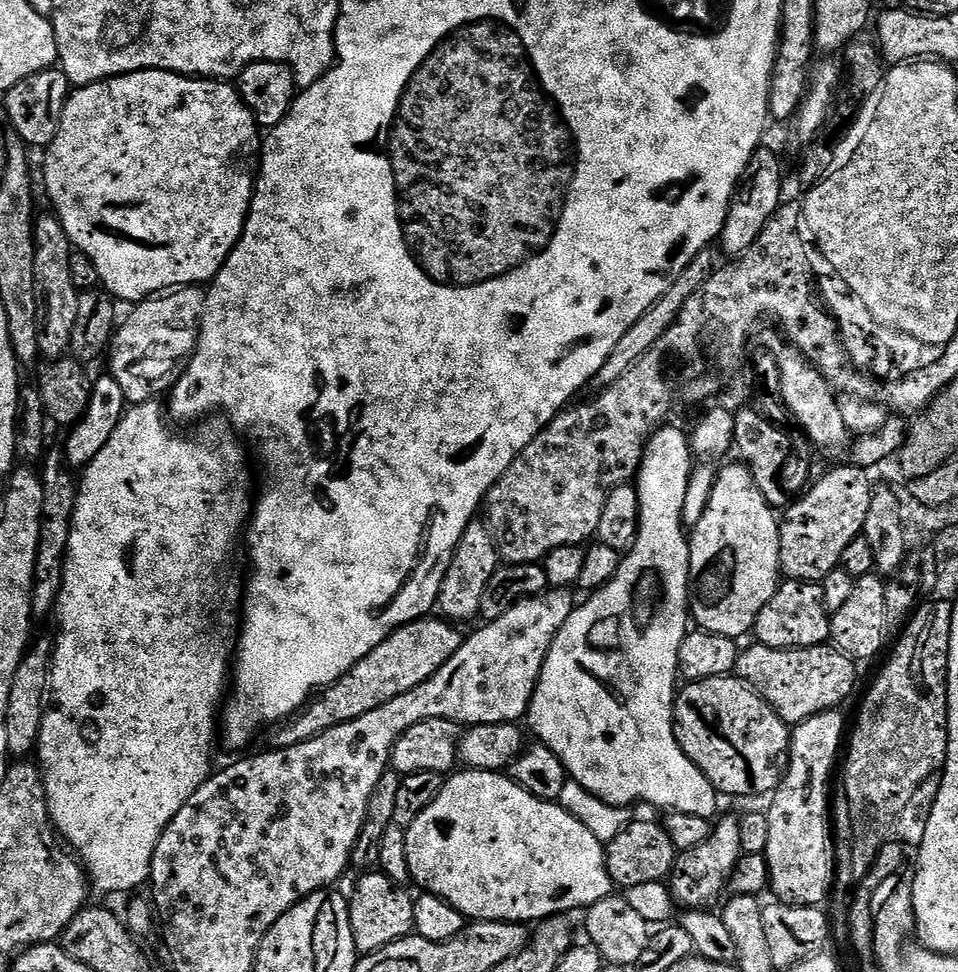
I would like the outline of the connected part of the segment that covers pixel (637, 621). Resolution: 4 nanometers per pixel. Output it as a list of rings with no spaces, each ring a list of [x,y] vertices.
[[[665,426],[665,427],[663,427],[663,428],[660,428],[660,429],[658,429],[658,431],[657,431],[657,432],[655,432],[655,434],[653,434],[653,435],[652,435],[652,439],[651,439],[651,440],[649,440],[649,441],[648,441],[648,449],[647,449],[647,451],[645,451],[645,452],[644,452],[644,461],[643,461],[643,463],[642,463],[642,464],[641,464],[641,467],[640,467],[640,471],[639,471],[639,473],[638,473],[638,475],[637,475],[637,476],[636,476],[636,477],[635,477],[635,480],[634,480],[634,487],[635,487],[635,490],[636,490],[636,493],[637,493],[637,494],[638,494],[638,502],[639,502],[639,503],[640,503],[640,530],[639,530],[639,532],[638,532],[638,534],[637,534],[637,535],[636,535],[636,541],[635,541],[635,542],[634,542],[634,546],[633,546],[633,547],[632,547],[632,548],[631,548],[631,550],[630,550],[630,551],[628,551],[628,553],[627,553],[627,554],[626,554],[626,555],[625,555],[625,556],[624,556],[624,557],[623,557],[623,559],[621,559],[621,562],[620,562],[620,565],[619,565],[619,566],[618,566],[618,574],[616,574],[616,575],[615,575],[615,576],[614,576],[614,578],[613,578],[613,579],[612,579],[612,580],[611,580],[611,582],[610,582],[610,583],[608,583],[608,584],[607,584],[607,586],[605,586],[605,588],[599,588],[599,590],[597,590],[597,592],[594,592],[594,593],[591,593],[591,595],[589,595],[589,596],[588,596],[588,597],[587,597],[587,599],[588,599],[588,601],[586,601],[586,602],[585,602],[585,604],[584,604],[584,601],[583,601],[583,602],[580,602],[580,603],[577,603],[577,605],[576,605],[576,609],[575,609],[575,610],[573,610],[573,611],[572,611],[572,613],[571,613],[571,614],[570,614],[570,618],[566,618],[566,626],[562,626],[562,630],[558,630],[558,638],[554,638],[554,642],[553,642],[553,643],[552,643],[552,645],[551,645],[551,646],[550,646],[550,650],[549,650],[549,651],[548,651],[548,657],[547,657],[547,658],[546,658],[546,662],[545,662],[545,663],[544,663],[544,665],[543,665],[543,666],[542,666],[542,670],[541,670],[541,671],[540,671],[540,677],[539,677],[539,678],[537,678],[537,680],[536,680],[536,692],[535,692],[535,694],[533,694],[533,695],[532,695],[532,701],[531,701],[531,702],[530,702],[530,706],[529,706],[529,707],[528,707],[528,714],[527,714],[527,717],[526,717],[526,724],[527,724],[527,727],[528,727],[528,728],[529,728],[529,729],[530,729],[530,732],[531,732],[531,728],[530,728],[530,727],[532,727],[532,732],[533,732],[533,734],[534,734],[534,735],[536,735],[536,737],[535,737],[535,739],[536,739],[536,740],[537,740],[537,741],[539,741],[539,743],[541,743],[541,744],[544,744],[544,745],[546,745],[546,746],[547,746],[547,747],[548,747],[548,748],[549,748],[549,749],[550,749],[550,750],[554,750],[554,754],[558,754],[558,758],[559,758],[559,759],[560,759],[560,761],[561,761],[561,762],[562,762],[562,766],[566,766],[566,770],[567,770],[567,771],[568,771],[568,774],[569,774],[569,777],[571,777],[571,779],[572,779],[572,780],[573,780],[573,781],[576,781],[576,782],[577,782],[577,783],[579,783],[579,784],[581,784],[581,786],[582,786],[582,787],[584,787],[584,788],[585,788],[585,789],[586,789],[586,790],[587,790],[587,791],[588,791],[588,792],[589,792],[589,793],[590,793],[590,794],[592,794],[592,795],[594,795],[594,796],[597,796],[597,798],[598,798],[598,799],[601,799],[601,800],[602,800],[602,802],[604,802],[604,803],[608,803],[608,804],[615,804],[615,805],[621,805],[621,806],[636,806],[636,803],[638,803],[638,802],[639,802],[639,800],[645,800],[645,802],[646,802],[646,803],[648,803],[648,804],[653,804],[653,806],[654,806],[654,807],[656,807],[656,808],[664,808],[664,809],[663,809],[663,810],[671,810],[671,811],[673,811],[673,812],[681,812],[681,813],[682,813],[682,814],[690,814],[690,813],[691,813],[691,812],[693,812],[693,811],[694,811],[694,808],[693,808],[693,805],[692,805],[692,804],[687,804],[687,802],[686,802],[686,801],[684,801],[684,800],[683,800],[683,798],[682,798],[682,797],[680,797],[680,796],[688,796],[688,795],[690,795],[690,794],[691,794],[691,792],[692,792],[692,784],[691,784],[691,782],[690,782],[690,781],[688,781],[688,776],[687,776],[687,772],[689,772],[689,773],[690,773],[690,774],[692,774],[692,773],[695,773],[695,772],[696,772],[696,767],[695,767],[695,766],[694,766],[694,762],[693,762],[693,761],[692,761],[692,759],[690,759],[690,757],[688,757],[688,755],[686,755],[686,753],[684,753],[684,751],[683,751],[683,750],[682,750],[682,746],[681,746],[681,745],[680,745],[680,743],[679,743],[679,742],[678,742],[678,741],[676,741],[676,693],[677,693],[677,691],[678,691],[678,683],[677,683],[677,684],[676,684],[676,680],[677,680],[677,681],[678,681],[678,677],[679,677],[679,676],[680,676],[680,647],[681,647],[681,646],[682,646],[682,642],[683,642],[683,641],[684,641],[684,638],[685,638],[685,636],[687,636],[687,635],[688,635],[688,633],[689,633],[689,631],[690,631],[690,589],[691,589],[691,587],[692,587],[692,571],[691,571],[691,570],[690,570],[690,536],[689,536],[689,533],[688,533],[688,532],[687,532],[687,531],[686,531],[686,525],[685,525],[685,523],[684,523],[684,507],[685,507],[685,506],[686,506],[686,498],[687,498],[687,497],[688,497],[688,487],[689,487],[689,486],[690,486],[690,485],[691,485],[691,484],[692,484],[692,483],[693,483],[693,482],[694,482],[694,476],[692,476],[692,464],[693,464],[693,465],[694,465],[694,457],[693,457],[693,455],[692,455],[692,441],[691,441],[691,439],[690,439],[690,436],[689,436],[689,433],[688,433],[688,432],[687,432],[687,431],[685,431],[685,432],[683,432],[683,430],[682,430],[682,429],[680,429],[680,428],[671,428],[671,426]]]

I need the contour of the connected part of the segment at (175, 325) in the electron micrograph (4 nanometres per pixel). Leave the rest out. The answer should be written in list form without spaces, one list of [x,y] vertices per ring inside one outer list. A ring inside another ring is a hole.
[[[189,286],[167,294],[139,301],[128,317],[123,317],[110,345],[112,368],[110,375],[122,386],[129,405],[145,404],[160,395],[171,393],[188,367],[200,341],[200,324],[204,321],[203,287]]]

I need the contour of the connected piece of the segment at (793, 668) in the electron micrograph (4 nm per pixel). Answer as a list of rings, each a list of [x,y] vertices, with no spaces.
[[[759,642],[753,643],[753,645],[753,648],[745,647],[736,659],[735,675],[745,680],[789,726],[800,724],[824,711],[839,709],[840,703],[850,699],[852,691],[856,688],[857,661],[842,654],[831,643],[809,648],[767,648],[765,644]]]

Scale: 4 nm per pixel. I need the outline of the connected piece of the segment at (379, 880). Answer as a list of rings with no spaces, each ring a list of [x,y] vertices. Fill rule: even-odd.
[[[368,870],[363,873],[364,876],[360,881],[356,884],[356,889],[353,890],[352,896],[347,897],[348,902],[348,913],[350,914],[350,930],[354,934],[354,946],[356,947],[357,953],[367,954],[370,952],[377,952],[378,950],[382,950],[386,946],[390,946],[394,942],[398,942],[403,936],[411,936],[414,932],[414,906],[416,905],[413,893],[408,893],[409,889],[405,887],[403,884],[395,884],[388,876],[384,875],[383,872],[379,870]]]

